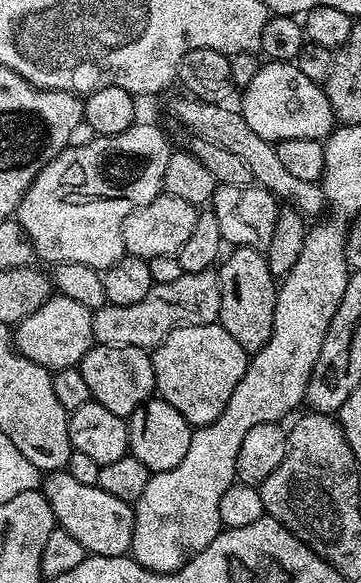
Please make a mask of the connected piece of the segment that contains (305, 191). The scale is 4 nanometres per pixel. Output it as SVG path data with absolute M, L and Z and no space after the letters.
M182 96L172 104L171 110L175 113L177 121L188 126L194 137L203 138L206 142L217 144L225 148L225 152L233 152L236 156L241 156L245 164L249 164L249 172L252 179L264 190L274 194L276 199L296 207L300 214L310 216L310 214L322 215L325 210L325 199L322 189L316 183L297 180L297 176L289 176L285 168L281 165L281 160L277 160L277 152L274 145L266 138L257 136L249 124L245 124L242 113L238 109L230 110L230 105L216 104L214 102L201 102L198 98Z

